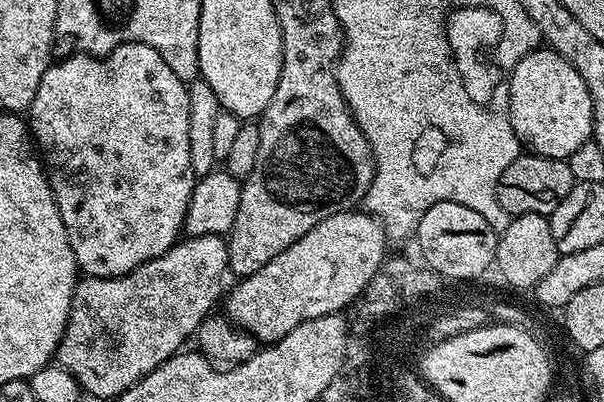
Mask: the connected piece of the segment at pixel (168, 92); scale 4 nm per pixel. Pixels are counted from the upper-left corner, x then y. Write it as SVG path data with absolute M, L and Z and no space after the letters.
M124 42L116 46L110 54L99 57L90 54L75 54L70 58L56 61L47 67L45 76L41 76L41 84L37 84L37 96L33 96L29 107L29 129L33 141L41 151L45 163L47 178L51 181L51 191L55 197L57 208L61 212L61 220L65 224L65 232L69 236L69 244L73 248L76 267L84 275L92 278L116 278L136 270L141 264L169 252L175 243L180 241L184 233L186 212L190 198L193 196L197 176L193 172L193 164L189 164L189 96L188 83L182 82L161 60L161 56L153 48L140 42Z

